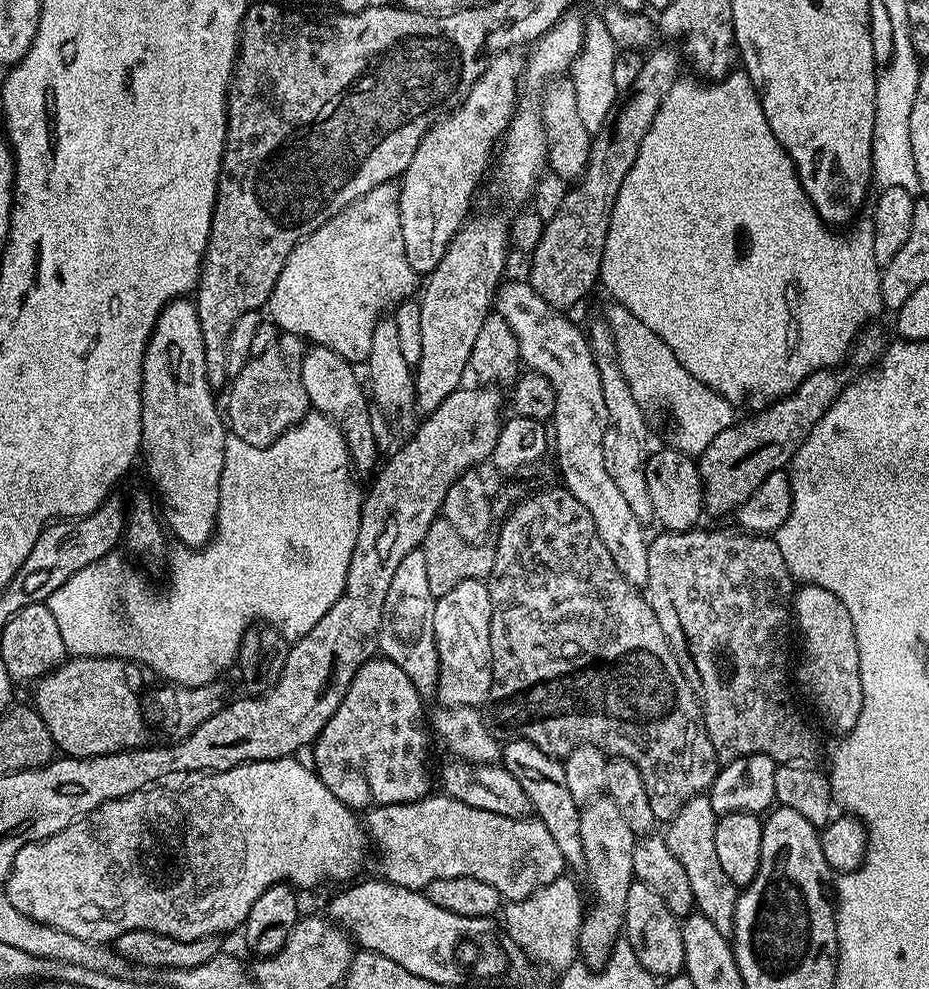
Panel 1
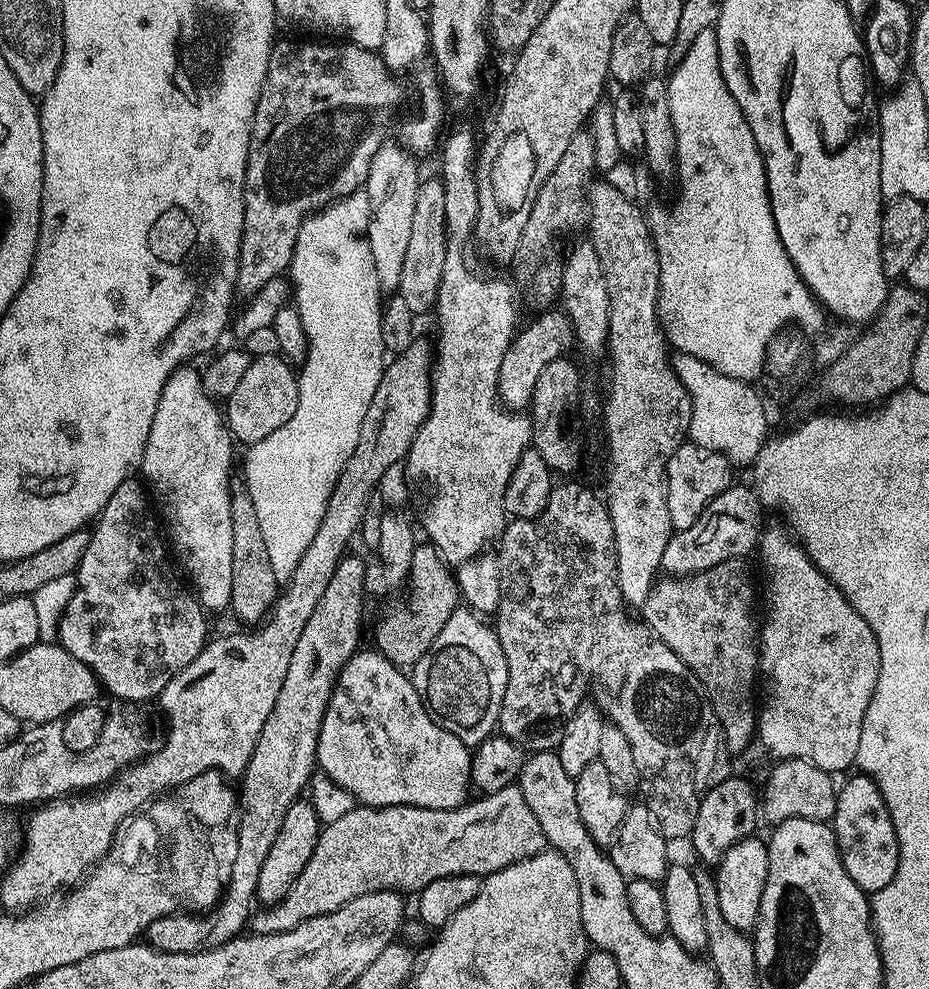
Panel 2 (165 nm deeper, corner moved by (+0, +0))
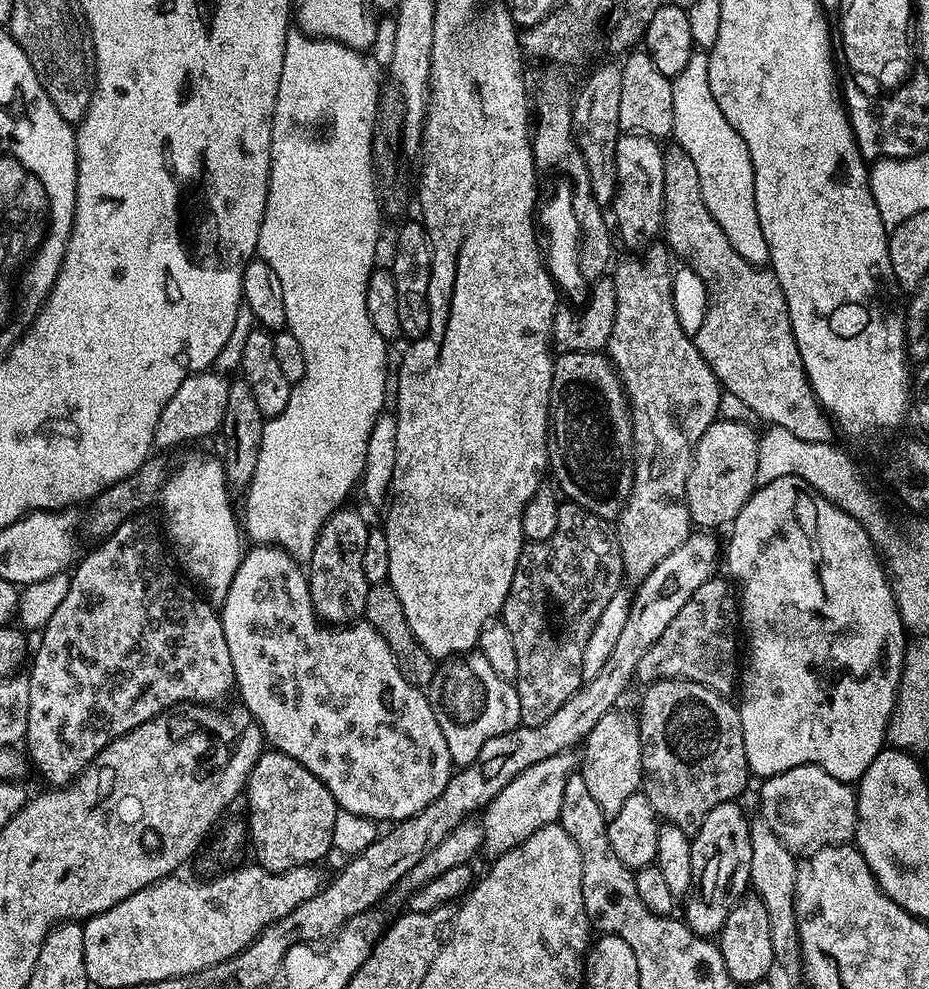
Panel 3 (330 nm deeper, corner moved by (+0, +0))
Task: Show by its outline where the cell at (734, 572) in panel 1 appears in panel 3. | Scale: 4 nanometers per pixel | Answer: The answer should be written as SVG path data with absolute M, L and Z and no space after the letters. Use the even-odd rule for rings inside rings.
M713 578L708 580L704 585L698 587L698 590L695 590L693 597L690 598L688 602L686 602L685 606L683 606L682 610L675 615L674 620L666 626L666 630L662 631L662 636L657 640L654 640L653 643L649 646L644 654L642 654L641 660L637 664L636 671L634 673L635 679L641 680L641 685L647 686L650 684L655 684L657 680L689 680L690 682L698 682L702 686L706 686L710 690L714 690L717 692L719 696L723 696L725 698L731 697L733 694L732 687L737 687L738 684L738 672L736 676L736 632L738 636L738 628L732 625L732 616L734 620L734 592L730 587L729 581L727 579L719 580L719 578Z

